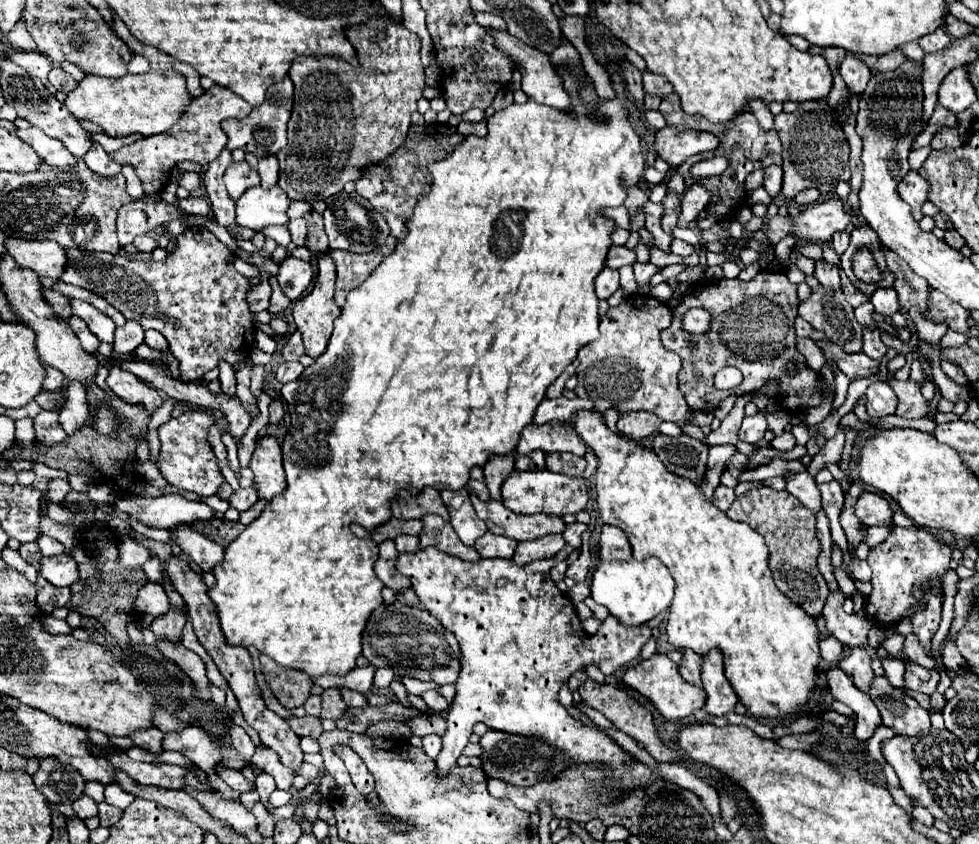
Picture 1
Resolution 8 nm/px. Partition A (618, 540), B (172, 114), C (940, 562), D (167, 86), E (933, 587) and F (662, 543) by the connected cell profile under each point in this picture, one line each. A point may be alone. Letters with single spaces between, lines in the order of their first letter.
A
B D
C E
F

